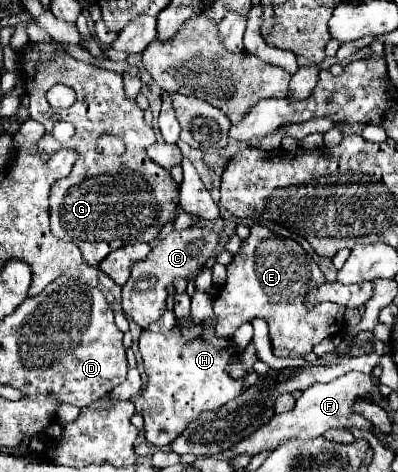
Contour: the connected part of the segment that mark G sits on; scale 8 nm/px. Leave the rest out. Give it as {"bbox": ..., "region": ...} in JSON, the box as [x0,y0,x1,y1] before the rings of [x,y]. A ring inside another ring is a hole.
{"bbox":[23,43,179,265],"region":[[[33,43],[25,49],[23,59],[25,89],[31,99],[29,115],[45,125],[45,135],[37,143],[39,151],[51,155],[61,147],[71,147],[79,153],[73,171],[57,181],[59,197],[49,199],[53,235],[79,245],[89,265],[99,265],[109,253],[125,245],[157,239],[163,225],[175,217],[179,185],[167,169],[157,167],[145,155],[145,147],[157,141],[155,131],[145,123],[137,101],[125,95],[123,77],[115,71],[77,61],[55,43]],[[57,83],[77,93],[75,103],[67,109],[55,109],[45,99],[45,93]],[[103,133],[113,133],[125,141],[127,149],[119,157],[119,165],[113,157],[97,153],[97,141]]]}

